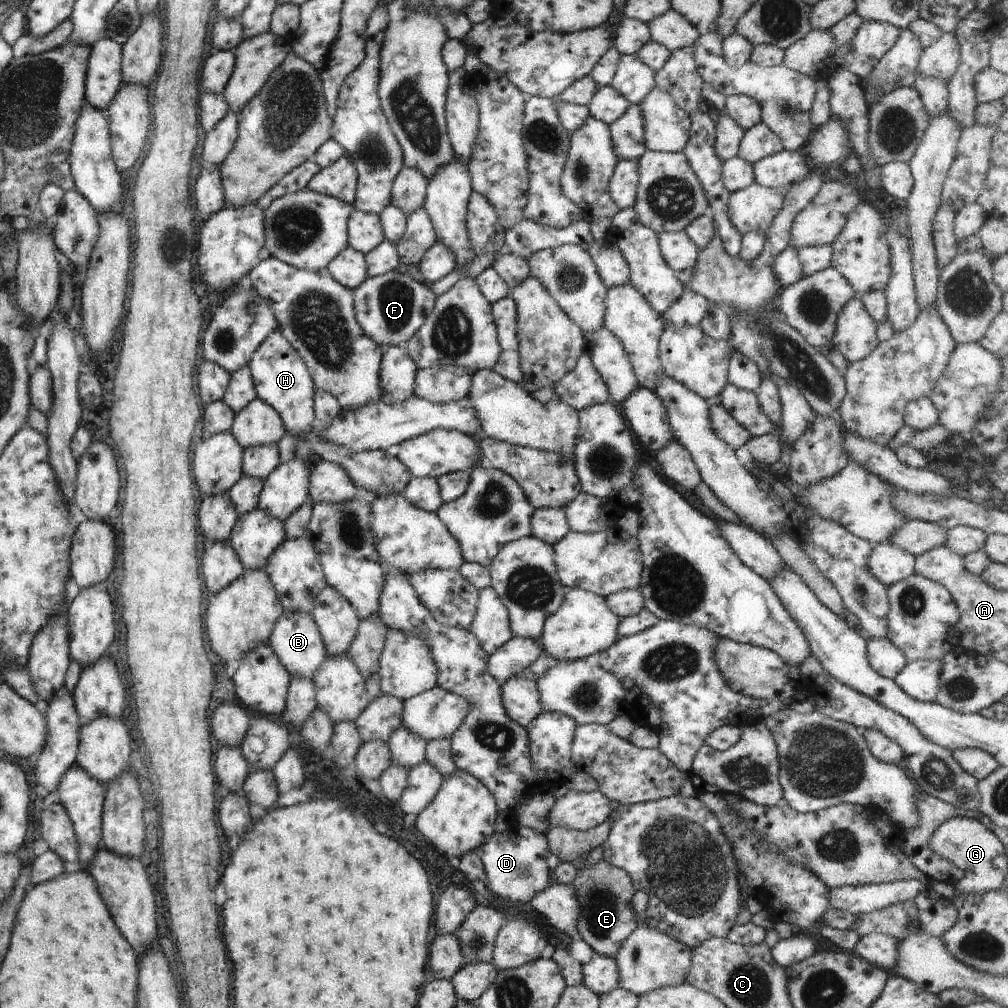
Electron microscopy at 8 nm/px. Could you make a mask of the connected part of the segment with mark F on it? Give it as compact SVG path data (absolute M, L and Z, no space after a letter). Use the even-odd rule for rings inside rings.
M402 268L380 276L366 277L353 290L352 296L357 325L367 338L382 348L405 346L431 313L435 298L428 284L420 280L414 271Z

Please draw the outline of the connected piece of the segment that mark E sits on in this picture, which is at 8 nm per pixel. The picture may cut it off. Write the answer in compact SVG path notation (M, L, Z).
M602 858L589 866L575 868L575 878L569 886L575 892L579 908L575 933L593 952L615 959L615 952L619 950L623 940L638 926L637 915L630 905L634 894L631 878L623 870L607 864L607 860Z

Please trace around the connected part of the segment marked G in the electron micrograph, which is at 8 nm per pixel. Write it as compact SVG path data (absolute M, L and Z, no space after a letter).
M953 818L939 824L935 832L931 832L929 848L941 860L951 862L955 868L963 872L963 877L956 883L959 894L971 894L978 891L989 892L1003 885L1003 878L1007 874L1007 862L1003 848L991 837L989 828L981 826L975 820Z

